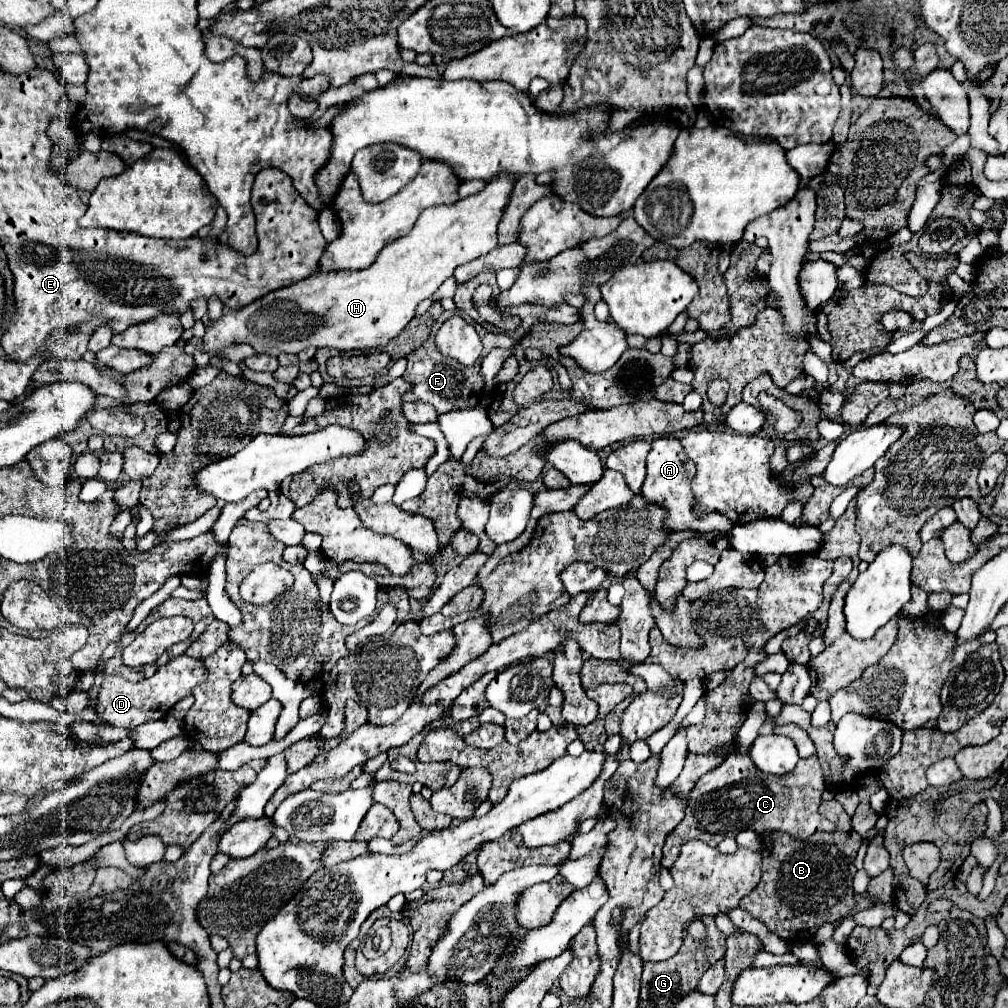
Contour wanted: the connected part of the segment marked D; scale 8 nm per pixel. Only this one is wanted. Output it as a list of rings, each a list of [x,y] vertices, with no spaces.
[[[180,655],[162,665],[152,677],[140,683],[122,683],[120,675],[104,675],[104,683],[98,695],[98,713],[102,719],[114,727],[136,727],[144,721],[164,719],[168,709],[172,709],[180,699],[188,697],[192,689],[208,677],[202,661],[188,655]]]

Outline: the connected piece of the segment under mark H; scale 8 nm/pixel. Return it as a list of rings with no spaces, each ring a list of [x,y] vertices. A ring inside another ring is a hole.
[[[500,175],[488,181],[480,195],[422,211],[414,229],[384,247],[378,259],[366,269],[340,273],[318,271],[216,321],[210,319],[202,337],[202,351],[222,351],[228,345],[248,343],[256,353],[278,357],[280,353],[298,355],[306,347],[366,351],[386,345],[408,325],[416,305],[432,297],[454,275],[456,267],[498,247],[496,227],[514,183],[516,179],[512,175]]]

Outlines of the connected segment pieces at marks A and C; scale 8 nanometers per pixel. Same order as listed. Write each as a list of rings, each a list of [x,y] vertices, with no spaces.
[[[668,435],[668,437],[658,437],[652,441],[652,449],[648,453],[648,475],[644,479],[642,485],[642,495],[652,501],[658,503],[666,509],[666,521],[664,521],[664,529],[668,531],[698,531],[698,533],[710,533],[710,531],[718,531],[718,533],[726,533],[732,529],[732,521],[720,513],[710,513],[710,515],[700,515],[700,519],[694,515],[692,511],[692,503],[694,503],[694,495],[690,491],[690,481],[694,477],[696,469],[694,463],[688,459],[688,455],[684,453],[680,439]]]
[[[736,749],[722,761],[722,765],[718,765],[716,769],[712,769],[710,773],[702,775],[694,789],[688,795],[688,805],[686,805],[686,817],[678,823],[678,827],[666,837],[664,847],[662,847],[662,865],[670,867],[676,861],[676,855],[680,853],[680,847],[684,841],[688,839],[698,839],[710,847],[716,847],[724,837],[736,837],[740,831],[744,829],[752,829],[760,835],[768,835],[772,831],[786,831],[792,837],[798,839],[808,839],[810,835],[814,835],[816,831],[826,831],[832,833],[834,831],[834,823],[830,823],[826,817],[822,817],[818,813],[820,807],[820,797],[822,791],[826,789],[824,783],[824,775],[822,775],[822,767],[818,763],[818,757],[808,757],[808,759],[800,759],[796,769],[788,775],[770,775],[770,773],[762,773],[758,767],[754,767],[752,759],[748,753],[738,753]]]

